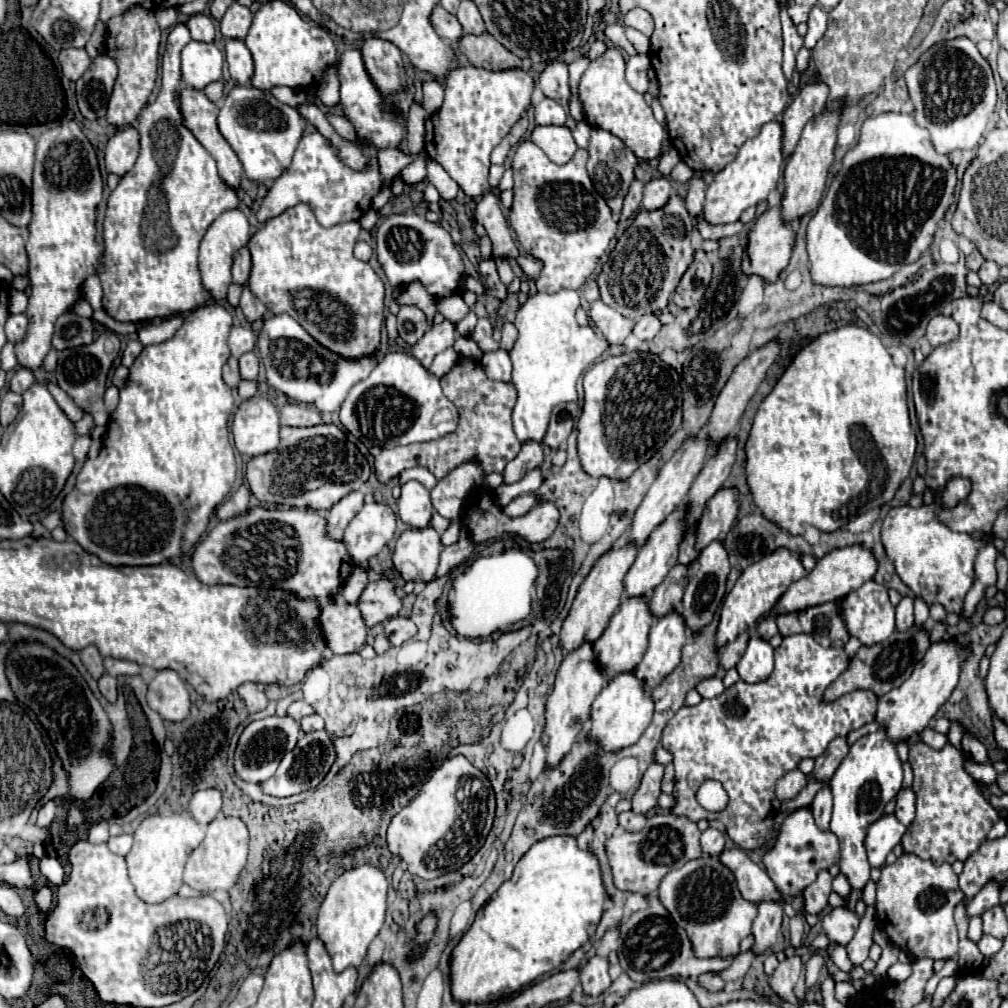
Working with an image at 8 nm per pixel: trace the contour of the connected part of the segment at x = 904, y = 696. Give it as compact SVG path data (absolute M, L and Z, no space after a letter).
M936 642L928 648L924 660L916 664L912 676L900 688L892 688L892 692L884 694L878 700L876 722L884 728L888 740L898 744L900 740L912 740L920 736L920 732L930 724L938 708L948 700L948 696L956 688L960 664L964 662L964 658L966 650L962 650L956 642Z

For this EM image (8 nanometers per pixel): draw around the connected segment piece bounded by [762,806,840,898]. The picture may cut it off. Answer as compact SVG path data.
M804 806L784 818L778 830L778 836L774 840L774 846L766 850L766 854L762 856L762 862L766 866L768 876L778 886L778 890L784 896L796 898L804 892L804 888L808 888L808 884L816 880L820 870L828 870L830 866L840 862L840 844L836 834L832 834L830 830L820 830L816 826L812 808Z

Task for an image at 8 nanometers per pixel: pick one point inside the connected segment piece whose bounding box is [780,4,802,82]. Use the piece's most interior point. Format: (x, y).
(792, 42)

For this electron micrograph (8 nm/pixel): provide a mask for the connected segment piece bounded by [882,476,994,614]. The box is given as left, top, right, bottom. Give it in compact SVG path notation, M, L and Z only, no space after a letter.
M952 476L946 482L946 486L938 490L932 504L924 504L920 508L912 506L892 508L882 522L882 544L900 580L928 606L942 604L946 612L956 612L956 614L962 612L964 596L976 580L974 572L976 554L984 544L990 544L994 536L986 534L984 540L976 540L972 534L954 532L938 518L936 512L956 508L956 504L968 498L970 490L972 482L968 478Z

